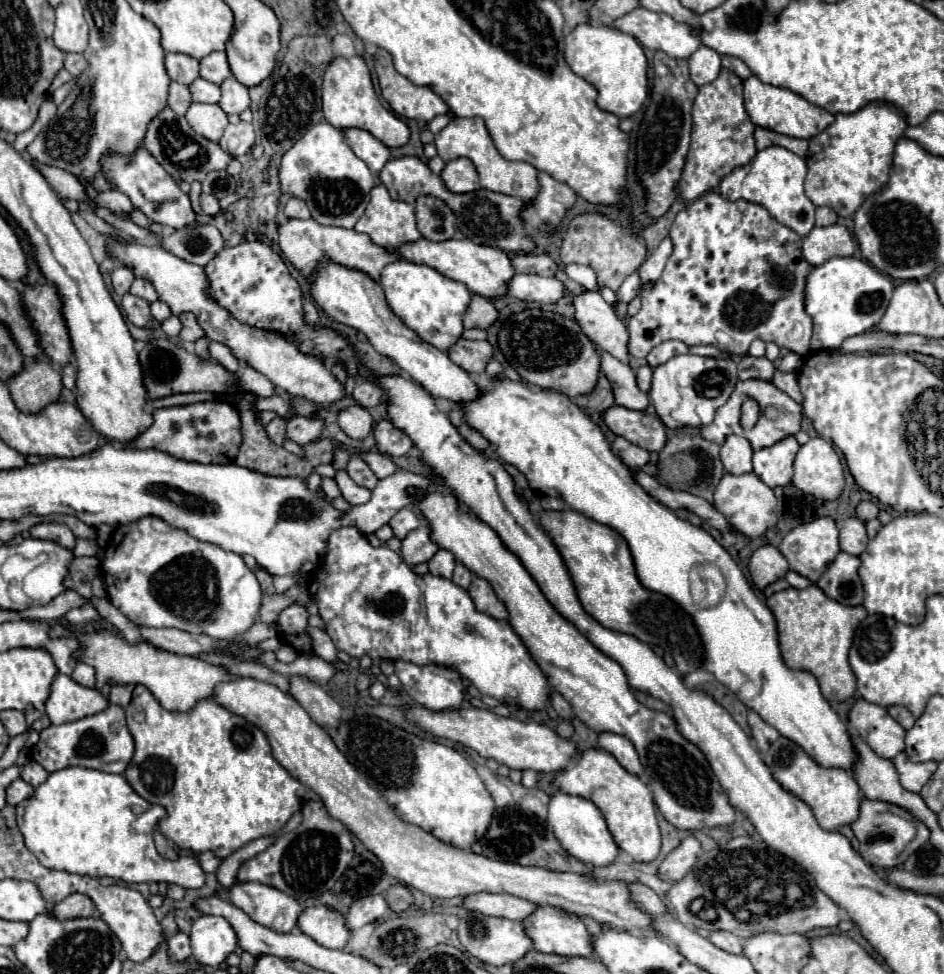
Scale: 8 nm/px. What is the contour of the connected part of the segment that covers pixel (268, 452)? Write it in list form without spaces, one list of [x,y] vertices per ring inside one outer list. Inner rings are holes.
[[[224,393],[224,395],[220,395],[220,399],[228,401],[228,403],[234,403],[238,407],[238,411],[240,411],[240,417],[242,417],[242,437],[244,437],[244,441],[242,441],[240,453],[234,459],[238,465],[254,469],[254,471],[260,471],[260,473],[266,473],[266,475],[282,475],[282,477],[302,477],[302,479],[306,479],[310,473],[316,471],[318,465],[332,463],[332,439],[330,437],[318,437],[316,441],[306,443],[302,447],[302,451],[304,451],[302,457],[286,451],[280,445],[276,445],[268,437],[266,427],[260,421],[260,411],[256,409],[258,397],[254,393],[236,393],[236,395]]]

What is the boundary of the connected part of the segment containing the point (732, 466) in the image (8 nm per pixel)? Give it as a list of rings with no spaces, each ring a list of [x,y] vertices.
[[[740,435],[726,437],[724,445],[720,447],[720,459],[728,473],[742,475],[752,471],[752,447],[748,439]]]

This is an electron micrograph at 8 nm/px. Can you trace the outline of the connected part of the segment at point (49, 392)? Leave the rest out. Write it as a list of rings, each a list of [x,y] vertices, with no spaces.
[[[30,361],[8,381],[8,389],[20,411],[36,415],[50,403],[60,401],[62,379],[48,361]]]

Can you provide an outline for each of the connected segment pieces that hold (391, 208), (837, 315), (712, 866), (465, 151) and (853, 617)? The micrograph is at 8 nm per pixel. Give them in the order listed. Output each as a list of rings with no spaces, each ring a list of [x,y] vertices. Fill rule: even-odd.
[[[384,185],[372,187],[370,197],[372,199],[366,207],[366,213],[356,223],[354,231],[366,233],[372,243],[382,247],[400,247],[422,237],[416,229],[414,205],[394,201]]]
[[[834,257],[814,267],[806,279],[806,311],[814,321],[812,349],[834,351],[846,337],[870,331],[880,323],[892,299],[894,283],[888,275],[856,257]]]
[[[734,837],[726,845],[718,845],[708,853],[700,853],[694,869],[674,883],[666,893],[670,909],[676,919],[684,925],[704,931],[730,931],[740,939],[750,939],[760,933],[808,933],[818,927],[838,925],[842,919],[840,907],[828,899],[812,881],[812,875],[806,873],[790,857],[770,849],[764,841],[754,837]]]
[[[452,117],[450,123],[436,135],[434,145],[438,149],[438,155],[444,161],[452,161],[458,157],[468,157],[472,159],[478,175],[480,175],[480,185],[488,191],[498,191],[504,195],[512,195],[522,199],[524,203],[532,203],[540,191],[540,183],[538,183],[538,169],[532,167],[530,163],[518,163],[518,161],[508,161],[500,155],[500,151],[496,149],[484,121],[480,117],[470,117],[470,119],[462,119],[462,117]]]
[[[810,585],[802,591],[790,587],[780,593],[774,593],[768,601],[770,611],[776,617],[780,653],[788,667],[814,673],[820,683],[822,695],[830,703],[840,703],[852,699],[856,693],[856,677],[848,665],[848,651],[852,645],[852,635],[858,623],[866,617],[866,609],[844,607],[828,599],[816,585]]]

